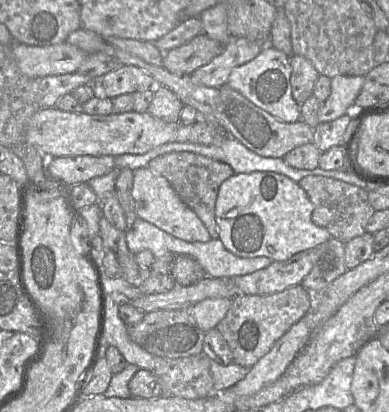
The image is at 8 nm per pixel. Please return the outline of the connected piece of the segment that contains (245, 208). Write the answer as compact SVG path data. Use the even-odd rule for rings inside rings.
M251 172L232 175L221 184L215 205L215 217L218 227L219 239L222 241L223 245L228 251L242 258L267 257L272 261L285 261L291 258L296 253L316 248L318 245L326 242L332 237L326 229L319 227L313 223L312 212L313 204L308 198L306 192L299 186L299 184L294 182L287 176L275 172ZM232 210L236 211L236 215L232 219L227 219L226 213Z

